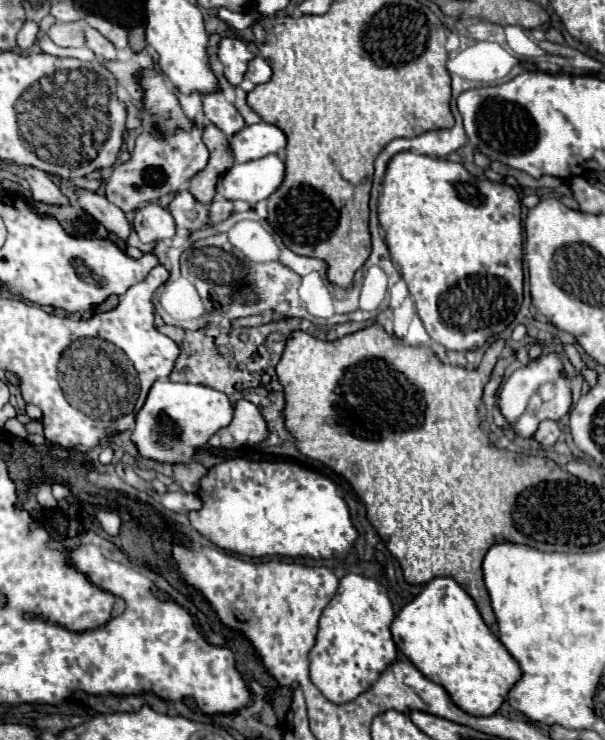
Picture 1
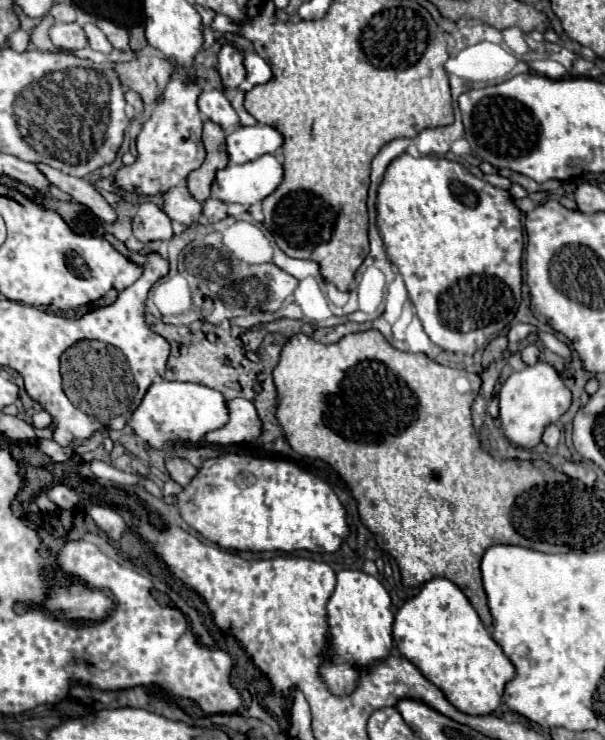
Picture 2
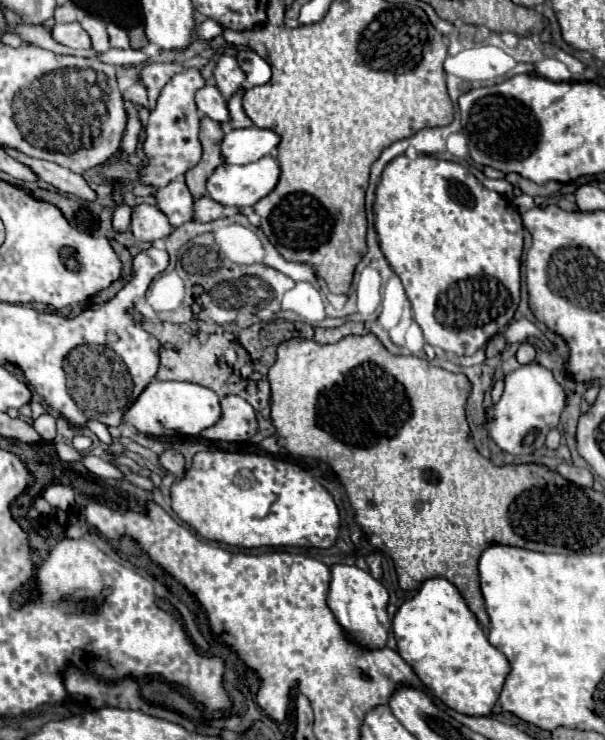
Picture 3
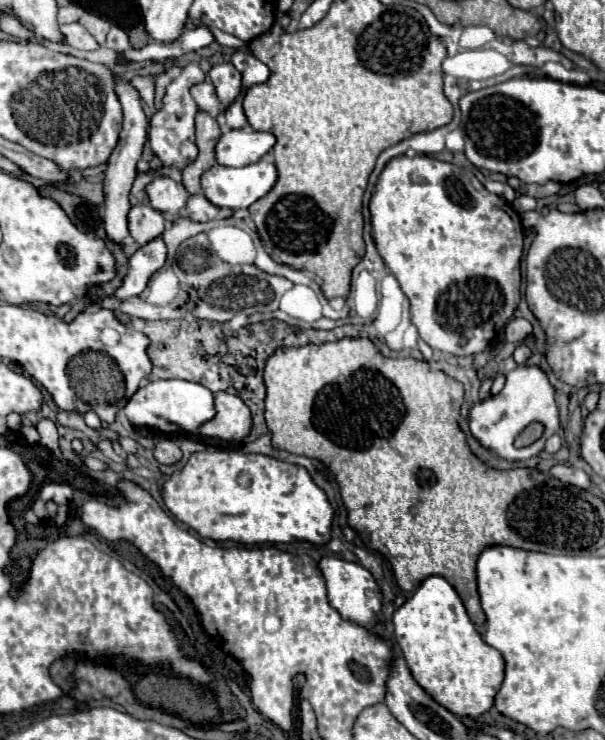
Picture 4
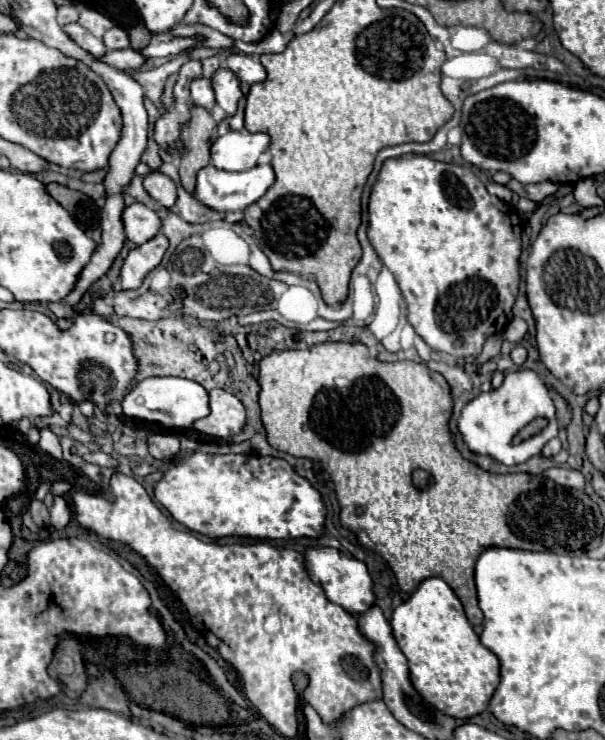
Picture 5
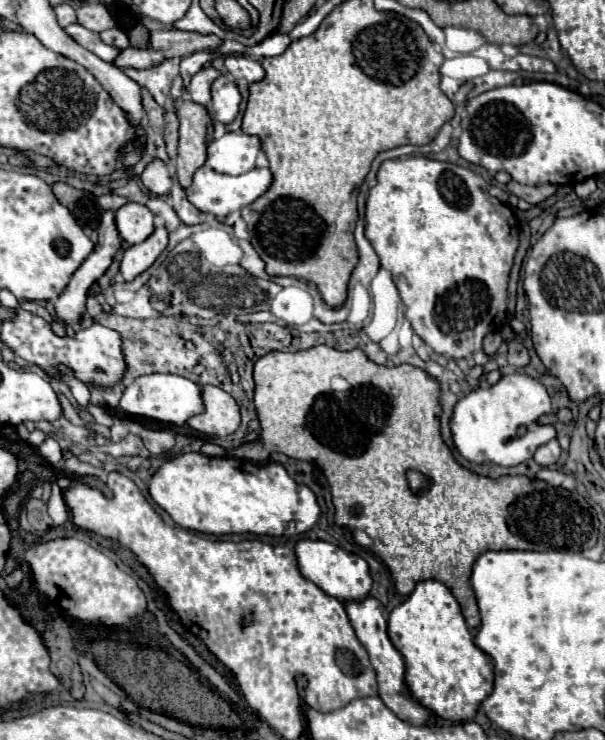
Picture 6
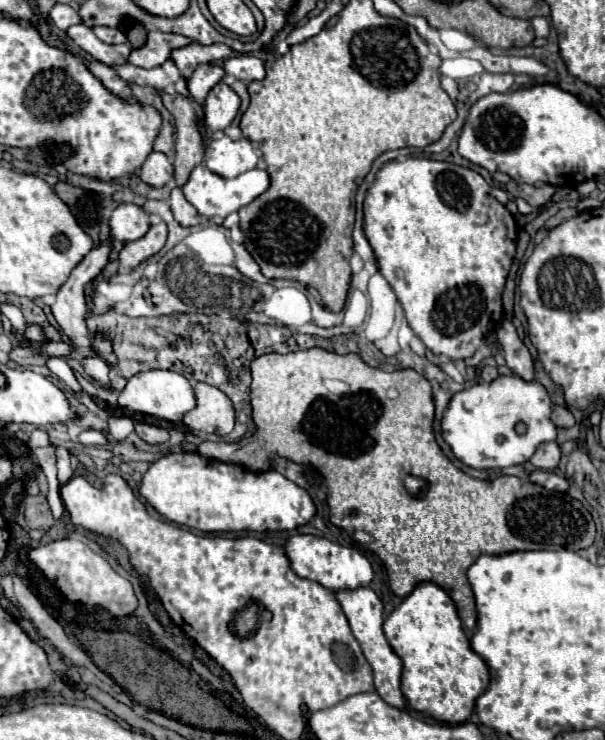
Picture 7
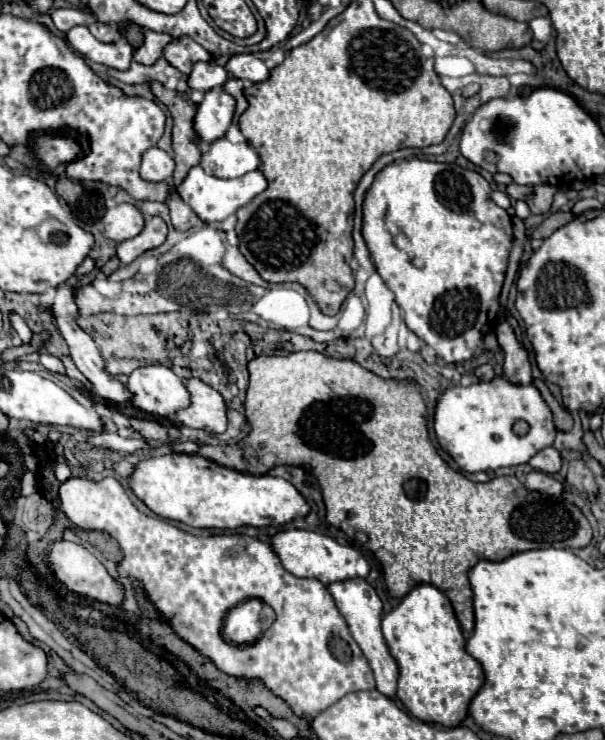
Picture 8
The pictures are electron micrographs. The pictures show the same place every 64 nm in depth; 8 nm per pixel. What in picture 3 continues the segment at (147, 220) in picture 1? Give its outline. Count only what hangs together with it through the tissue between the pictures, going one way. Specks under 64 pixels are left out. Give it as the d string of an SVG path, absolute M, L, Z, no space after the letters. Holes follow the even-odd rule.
M138 204L132 212L132 234L140 242L154 242L160 238L168 238L172 226L168 218L152 204Z

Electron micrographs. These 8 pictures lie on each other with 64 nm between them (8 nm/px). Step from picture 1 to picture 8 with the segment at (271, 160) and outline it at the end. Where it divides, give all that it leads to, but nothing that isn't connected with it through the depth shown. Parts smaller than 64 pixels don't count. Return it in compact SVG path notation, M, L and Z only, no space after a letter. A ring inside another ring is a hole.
M194 166L186 180L176 188L178 194L182 196L182 200L198 214L198 218L202 218L204 222L212 224L212 222L222 222L226 220L230 214L234 214L238 208L242 208L244 204L248 204L254 196L258 196L260 192L264 192L268 186L264 174L260 170L252 170L240 178L234 180L222 180L216 176L210 176L202 170L202 166Z

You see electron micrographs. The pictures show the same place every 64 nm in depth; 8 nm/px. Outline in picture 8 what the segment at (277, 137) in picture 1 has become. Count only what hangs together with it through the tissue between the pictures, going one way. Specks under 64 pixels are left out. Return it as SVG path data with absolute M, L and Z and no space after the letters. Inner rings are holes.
M226 136L214 140L210 150L202 154L204 172L216 178L238 178L246 172L252 172L260 166L258 152L248 144L232 144Z

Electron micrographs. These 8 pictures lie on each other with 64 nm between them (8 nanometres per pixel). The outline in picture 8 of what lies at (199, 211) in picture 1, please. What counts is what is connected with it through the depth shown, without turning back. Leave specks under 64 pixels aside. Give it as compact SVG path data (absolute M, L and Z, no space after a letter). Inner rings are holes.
M154 146L142 156L142 166L140 166L142 180L166 182L168 178L172 178L172 172L174 172L174 160L164 150Z

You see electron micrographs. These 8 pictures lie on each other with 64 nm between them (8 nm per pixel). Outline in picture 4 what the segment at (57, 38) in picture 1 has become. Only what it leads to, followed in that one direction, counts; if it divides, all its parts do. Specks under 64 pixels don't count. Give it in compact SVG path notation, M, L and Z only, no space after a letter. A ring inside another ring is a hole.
M76 22L74 24L62 24L60 34L64 36L64 42L74 46L74 48L80 48L80 50L96 50L98 48L92 34Z

